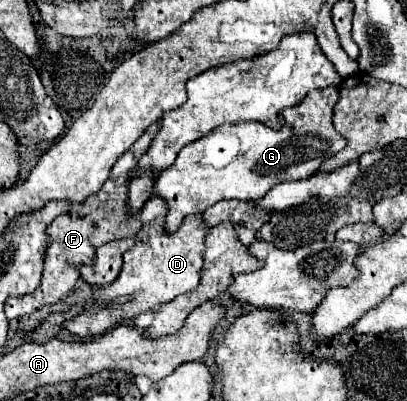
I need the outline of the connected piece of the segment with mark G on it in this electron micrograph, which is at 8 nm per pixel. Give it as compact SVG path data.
M334 87L314 89L320 93L306 95L306 99L312 101L304 101L304 109L312 111L298 115L298 125L302 123L302 135L298 125L284 123L282 129L274 131L262 123L236 123L236 133L234 125L220 125L206 137L186 145L178 153L176 163L160 171L158 179L154 181L154 195L168 205L164 223L166 233L174 233L186 215L204 213L218 201L258 201L278 183L314 175L328 157L336 155L346 145L346 139L340 137L332 125L332 109L338 101L338 89L328 93L330 89Z

